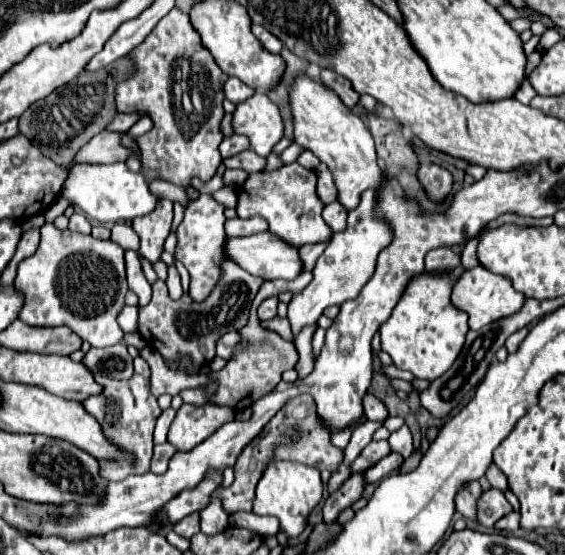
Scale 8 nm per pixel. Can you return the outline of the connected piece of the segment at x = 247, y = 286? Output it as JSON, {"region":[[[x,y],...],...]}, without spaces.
{"region":[[[225,262],[219,284],[205,302],[197,304],[189,298],[189,294],[183,294],[179,300],[171,300],[165,282],[157,280],[153,284],[153,298],[149,306],[139,308],[139,334],[163,356],[163,360],[175,360],[189,354],[193,364],[209,364],[215,358],[217,340],[225,332],[239,332],[249,322],[249,310],[261,284],[261,278],[245,272],[233,262]]]}

